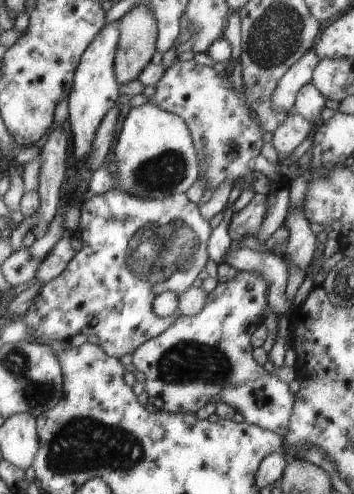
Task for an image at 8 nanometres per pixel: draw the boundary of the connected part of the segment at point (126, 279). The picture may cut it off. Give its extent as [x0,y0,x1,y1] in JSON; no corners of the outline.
[19,187,213,358]

